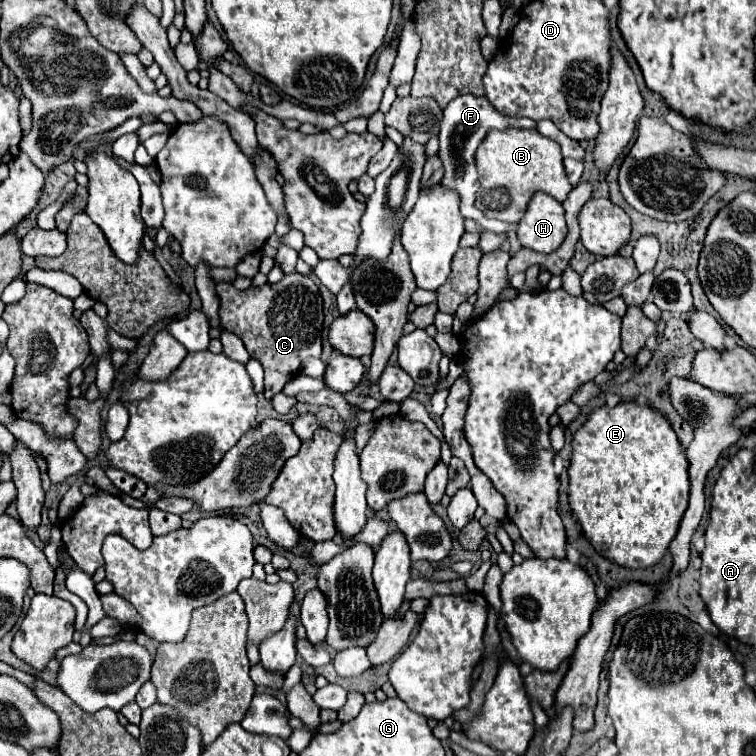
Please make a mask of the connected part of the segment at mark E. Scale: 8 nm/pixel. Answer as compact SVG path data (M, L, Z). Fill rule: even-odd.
M620 402L616 404L614 408L608 408L608 406L602 406L602 408L596 408L588 422L574 434L574 442L572 442L572 460L570 460L570 468L568 468L568 474L570 474L570 508L572 512L576 514L582 530L584 530L584 536L590 540L590 544L594 546L594 550L598 554L602 554L604 558L608 560L614 560L618 566L624 566L624 568L650 568L654 564L658 564L664 556L664 552L668 550L672 538L676 536L678 532L678 526L680 526L680 520L686 512L686 506L688 506L688 490L690 490L690 482L688 482L688 460L686 460L686 454L682 452L680 448L680 442L676 438L676 432L672 430L670 422L658 414L654 408L650 406L640 406L636 402Z

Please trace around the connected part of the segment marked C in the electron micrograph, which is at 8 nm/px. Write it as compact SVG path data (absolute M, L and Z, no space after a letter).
M292 272L284 276L278 284L264 284L260 288L248 288L248 290L236 290L232 284L220 282L216 284L216 294L220 298L220 322L226 330L234 332L246 346L246 350L252 350L252 358L256 358L264 368L264 396L272 400L276 392L284 388L288 380L292 380L300 372L300 364L308 356L320 358L322 354L322 296L318 294L318 286L298 272Z

